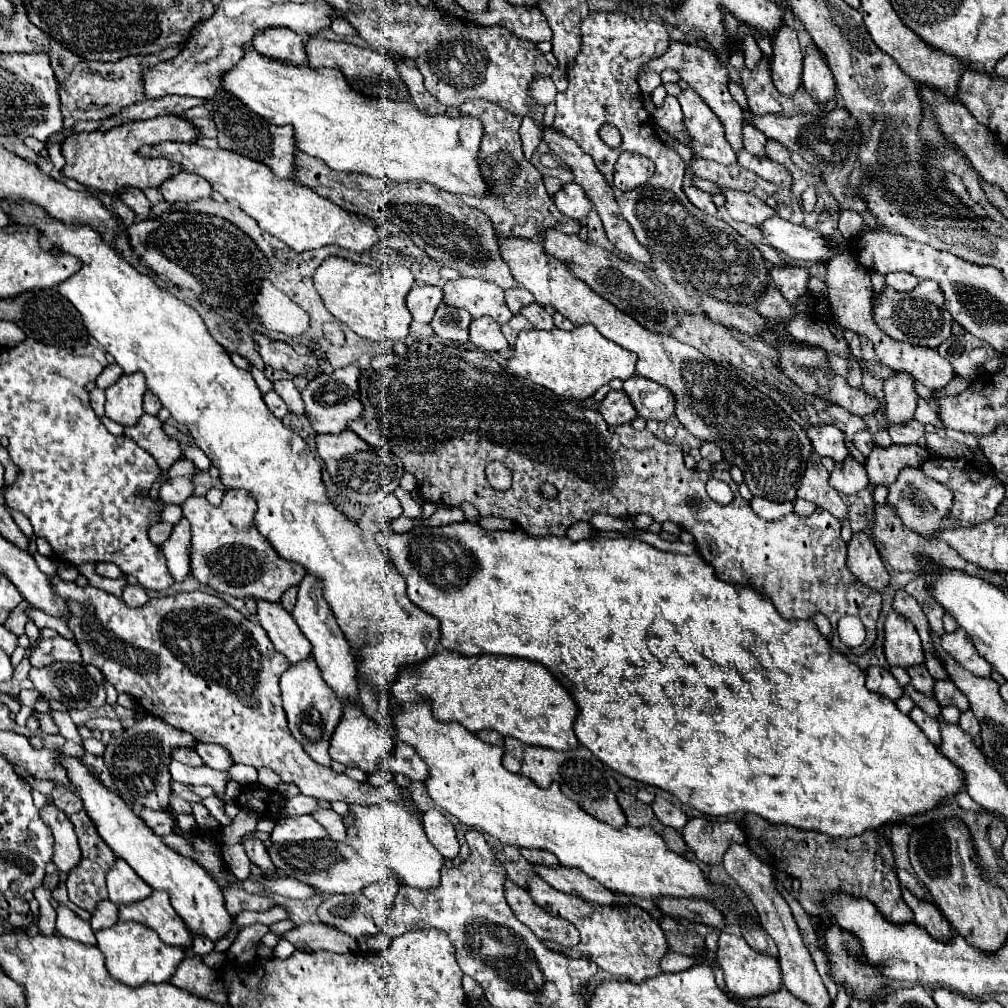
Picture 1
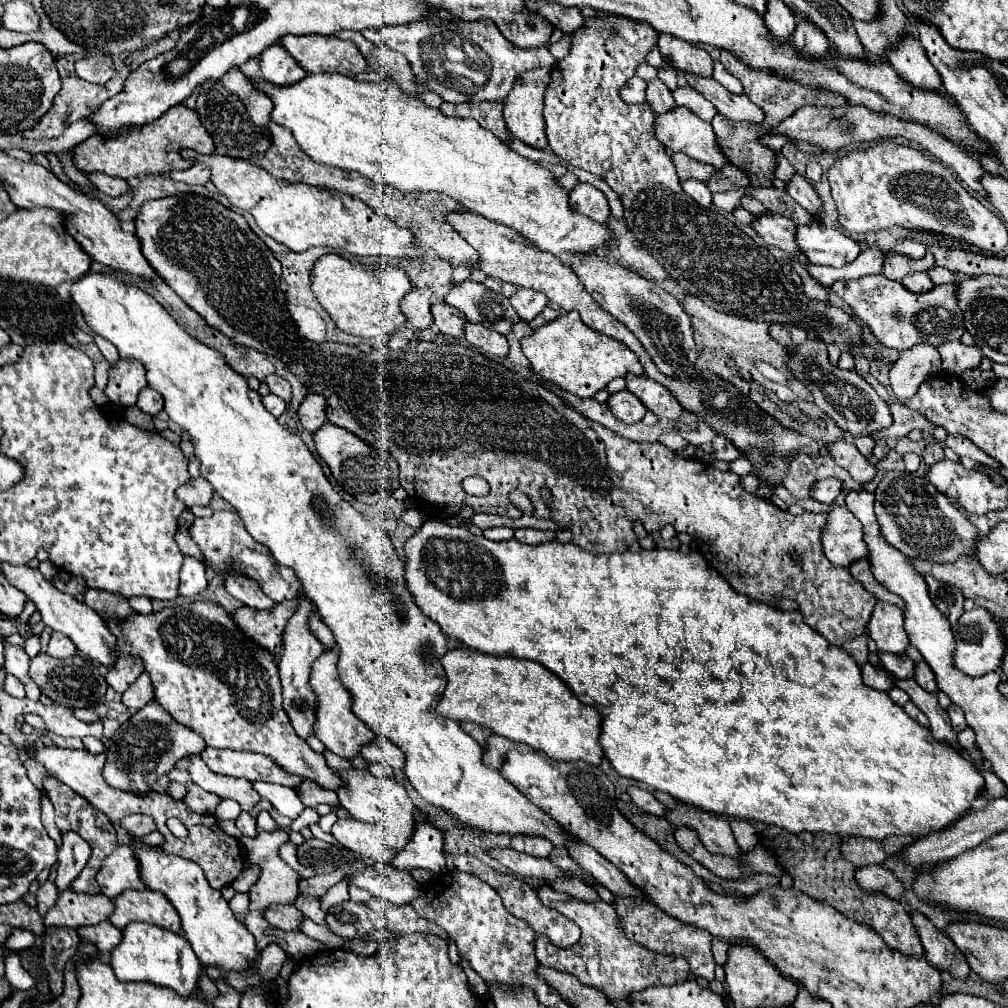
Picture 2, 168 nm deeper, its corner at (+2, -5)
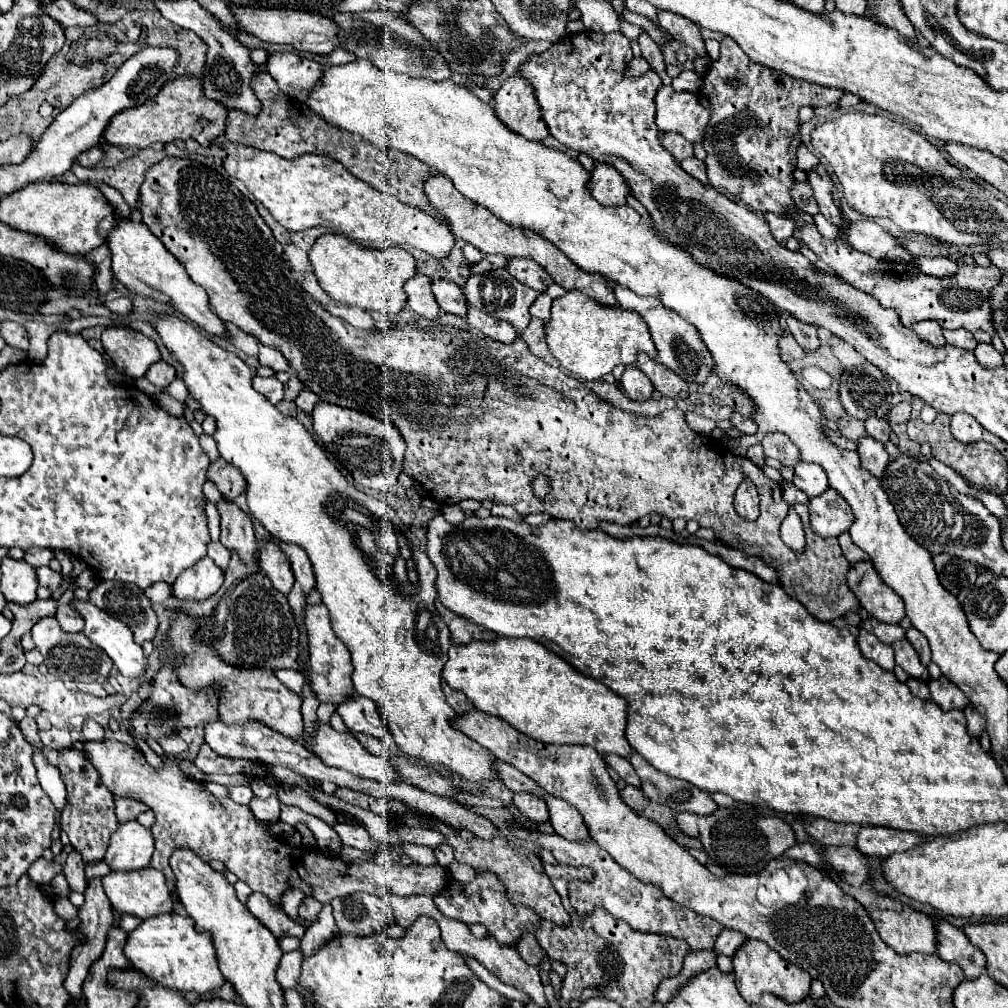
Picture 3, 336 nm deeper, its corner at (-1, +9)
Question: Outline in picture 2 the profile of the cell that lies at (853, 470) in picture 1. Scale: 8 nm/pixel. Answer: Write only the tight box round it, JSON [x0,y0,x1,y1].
[810,479,842,505]

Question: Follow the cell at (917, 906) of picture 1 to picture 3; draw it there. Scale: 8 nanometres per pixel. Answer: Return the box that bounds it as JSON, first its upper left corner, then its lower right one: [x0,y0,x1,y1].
[935,919,985,979]

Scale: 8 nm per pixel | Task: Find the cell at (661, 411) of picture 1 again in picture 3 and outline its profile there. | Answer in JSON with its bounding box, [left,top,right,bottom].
[637,353,689,399]

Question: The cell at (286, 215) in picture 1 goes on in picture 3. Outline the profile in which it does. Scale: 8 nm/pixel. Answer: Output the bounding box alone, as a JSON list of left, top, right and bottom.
[217,141,455,257]

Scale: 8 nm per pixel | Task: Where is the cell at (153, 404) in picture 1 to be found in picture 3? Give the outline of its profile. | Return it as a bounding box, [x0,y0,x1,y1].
[145,361,177,389]

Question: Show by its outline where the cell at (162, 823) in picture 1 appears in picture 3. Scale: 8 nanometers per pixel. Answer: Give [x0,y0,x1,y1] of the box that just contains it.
[115,799,149,823]

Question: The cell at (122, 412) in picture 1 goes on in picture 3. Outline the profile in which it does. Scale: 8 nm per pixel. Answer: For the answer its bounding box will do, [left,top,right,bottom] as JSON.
[101,327,161,379]

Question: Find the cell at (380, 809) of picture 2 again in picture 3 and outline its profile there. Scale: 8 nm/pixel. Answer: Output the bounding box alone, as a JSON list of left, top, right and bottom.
[313,723,399,783]

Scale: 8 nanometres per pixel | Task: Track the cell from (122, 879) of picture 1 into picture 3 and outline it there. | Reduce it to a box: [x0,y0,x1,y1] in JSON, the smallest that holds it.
[103,821,151,871]

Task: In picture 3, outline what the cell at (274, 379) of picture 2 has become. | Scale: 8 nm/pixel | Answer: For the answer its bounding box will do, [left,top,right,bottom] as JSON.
[259,345,289,371]

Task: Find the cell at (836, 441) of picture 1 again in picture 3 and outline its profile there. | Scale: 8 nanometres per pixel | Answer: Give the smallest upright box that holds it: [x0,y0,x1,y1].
[857,437,889,477]

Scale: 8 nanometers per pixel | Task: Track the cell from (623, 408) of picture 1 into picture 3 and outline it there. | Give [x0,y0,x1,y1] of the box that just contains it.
[619,367,653,401]

